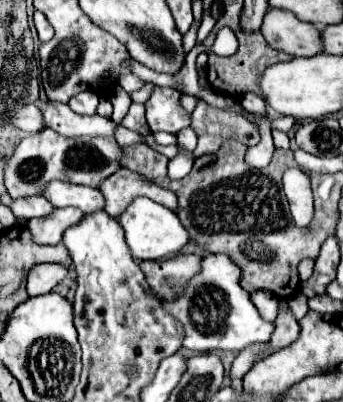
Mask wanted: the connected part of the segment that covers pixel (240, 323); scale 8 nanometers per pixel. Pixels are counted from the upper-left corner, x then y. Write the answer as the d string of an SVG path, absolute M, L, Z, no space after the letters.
M208 254L202 258L202 272L194 276L184 294L164 308L184 324L184 346L190 350L232 350L240 352L250 344L268 342L274 324L260 318L250 294L240 286L240 268L226 254Z

